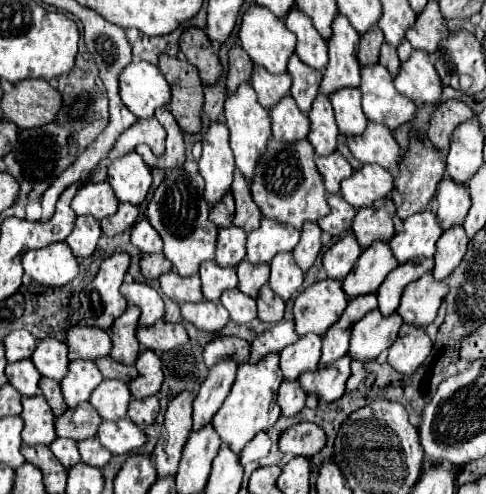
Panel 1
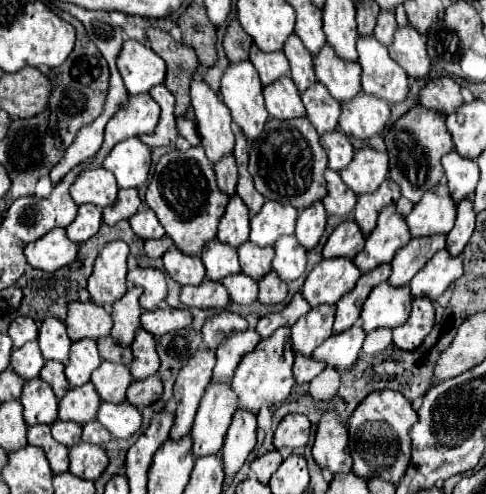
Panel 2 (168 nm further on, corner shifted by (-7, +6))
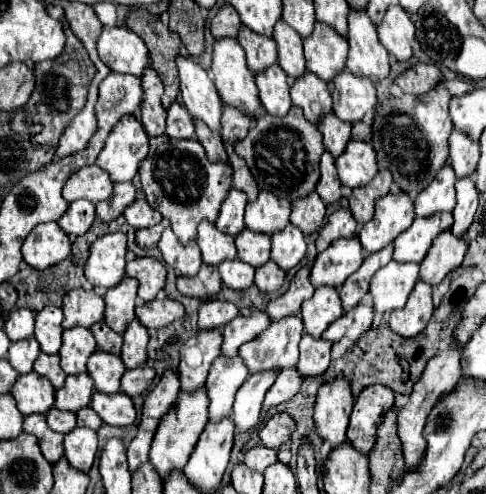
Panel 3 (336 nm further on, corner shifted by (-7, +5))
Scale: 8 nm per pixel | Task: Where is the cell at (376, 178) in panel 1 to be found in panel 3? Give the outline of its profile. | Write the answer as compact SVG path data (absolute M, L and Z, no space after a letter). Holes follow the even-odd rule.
M351 140L347 144L347 152L335 160L337 174L343 186L359 188L369 184L377 174L377 156L369 142Z

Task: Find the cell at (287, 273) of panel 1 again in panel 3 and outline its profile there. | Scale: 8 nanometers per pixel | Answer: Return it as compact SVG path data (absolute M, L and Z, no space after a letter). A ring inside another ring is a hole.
M289 224L287 230L281 230L271 240L273 240L271 258L285 272L289 272L291 268L295 268L305 258L307 244L305 244L305 236L303 236L303 232L299 228L295 228L295 226Z

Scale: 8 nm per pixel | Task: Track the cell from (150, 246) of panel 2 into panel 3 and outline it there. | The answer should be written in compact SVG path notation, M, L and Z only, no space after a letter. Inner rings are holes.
M163 220L159 226L153 226L153 228L147 228L147 230L137 230L137 232L135 232L137 244L139 244L141 248L153 248L153 246L157 246L157 242L159 242L159 238L161 238L161 234L163 234L163 230L165 230L167 226L169 226L169 222Z

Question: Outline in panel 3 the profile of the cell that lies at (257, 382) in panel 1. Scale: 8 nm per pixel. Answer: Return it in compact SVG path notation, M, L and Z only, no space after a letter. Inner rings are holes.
M283 318L283 322L271 322L271 326L263 334L259 334L259 338L241 346L239 358L245 362L249 374L297 368L297 344L301 336L301 318Z

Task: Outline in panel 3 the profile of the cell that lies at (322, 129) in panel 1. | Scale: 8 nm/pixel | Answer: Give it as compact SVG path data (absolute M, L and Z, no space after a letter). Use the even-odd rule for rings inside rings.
M307 72L291 86L291 100L295 106L303 108L305 118L317 124L325 114L333 112L333 98L329 84Z

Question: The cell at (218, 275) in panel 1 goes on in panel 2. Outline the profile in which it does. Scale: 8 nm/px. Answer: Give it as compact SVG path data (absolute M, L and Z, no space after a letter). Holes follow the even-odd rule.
M217 237L207 241L201 253L201 259L207 269L207 279L211 281L221 281L223 277L235 275L241 271L237 261L237 249L231 245L225 245Z

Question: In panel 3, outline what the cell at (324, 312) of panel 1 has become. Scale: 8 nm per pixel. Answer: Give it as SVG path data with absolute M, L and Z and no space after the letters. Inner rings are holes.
M335 240L327 250L317 254L317 260L311 268L311 284L315 288L331 286L341 288L341 284L359 270L363 262L363 250L359 246L359 240Z

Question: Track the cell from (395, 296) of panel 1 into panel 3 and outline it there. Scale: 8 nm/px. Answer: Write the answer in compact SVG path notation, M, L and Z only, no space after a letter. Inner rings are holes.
M435 214L435 218L415 218L407 232L395 238L393 260L399 264L421 264L433 240L441 232L451 230L451 226L453 226L451 214Z

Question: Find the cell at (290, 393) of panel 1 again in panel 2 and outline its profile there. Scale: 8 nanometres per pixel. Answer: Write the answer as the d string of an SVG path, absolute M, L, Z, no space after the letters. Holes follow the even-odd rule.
M295 353L295 365L293 365L293 373L299 385L309 383L311 379L315 379L327 365L323 365L323 361L315 361L313 357L301 357L303 353Z

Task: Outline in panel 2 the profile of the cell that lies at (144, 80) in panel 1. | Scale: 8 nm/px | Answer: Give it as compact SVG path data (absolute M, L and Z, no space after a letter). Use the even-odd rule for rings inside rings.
M135 39L123 41L123 49L117 57L117 69L125 81L127 91L133 95L147 93L153 85L161 85L167 71L163 59Z

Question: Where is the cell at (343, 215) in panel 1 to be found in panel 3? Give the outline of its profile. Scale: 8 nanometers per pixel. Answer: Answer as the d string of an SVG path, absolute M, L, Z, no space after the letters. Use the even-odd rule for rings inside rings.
M327 152L323 154L319 168L321 168L321 180L319 180L317 192L325 204L337 204L343 194L341 194L341 182L337 178L335 160L331 158L331 154Z

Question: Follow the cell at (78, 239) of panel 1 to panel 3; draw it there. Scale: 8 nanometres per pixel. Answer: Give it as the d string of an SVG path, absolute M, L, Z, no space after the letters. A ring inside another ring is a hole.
M79 200L79 202L69 204L69 210L59 220L59 226L71 238L77 238L77 236L83 236L91 228L93 220L95 220L95 204Z

